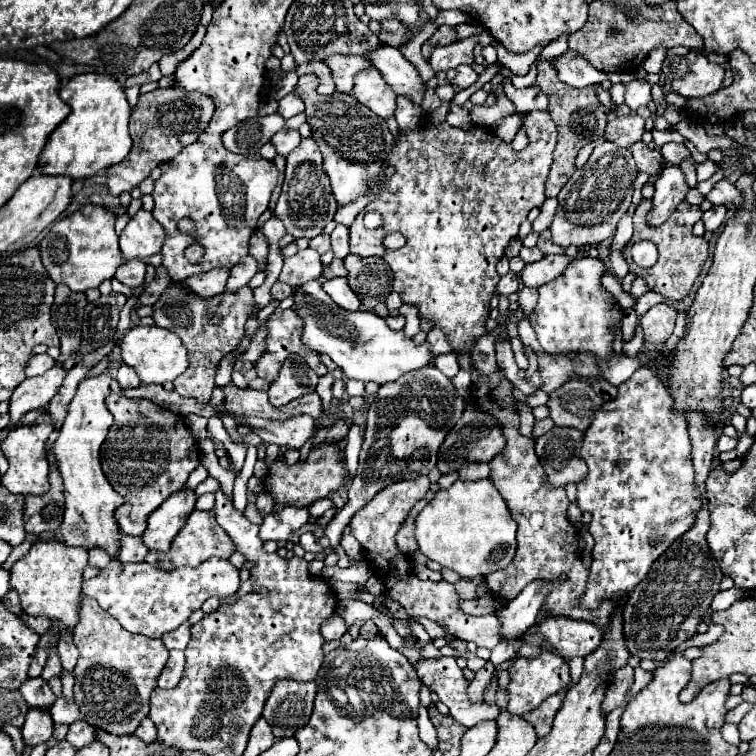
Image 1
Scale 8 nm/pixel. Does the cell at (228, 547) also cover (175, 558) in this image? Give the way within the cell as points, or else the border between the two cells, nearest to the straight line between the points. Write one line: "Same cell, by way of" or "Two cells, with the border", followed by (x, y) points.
Same cell, by way of (213, 551)

